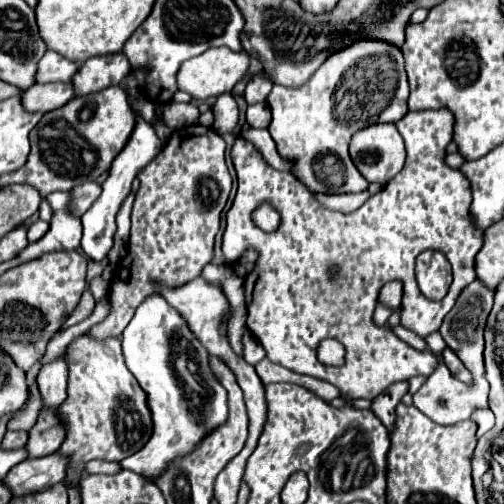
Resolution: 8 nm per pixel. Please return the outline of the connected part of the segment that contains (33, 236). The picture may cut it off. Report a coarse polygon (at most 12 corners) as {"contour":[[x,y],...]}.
{"contour":[[36,220],[28,230],[28,242],[40,240],[48,232],[48,222]]}

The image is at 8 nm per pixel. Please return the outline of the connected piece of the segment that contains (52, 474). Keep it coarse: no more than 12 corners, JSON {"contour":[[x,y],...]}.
{"contour":[[68,456],[26,458],[4,482],[14,496],[64,482]]}

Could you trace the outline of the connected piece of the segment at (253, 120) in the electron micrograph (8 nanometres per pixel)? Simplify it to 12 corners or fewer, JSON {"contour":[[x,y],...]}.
{"contour":[[266,102],[248,106],[246,122],[252,128],[270,124]]}

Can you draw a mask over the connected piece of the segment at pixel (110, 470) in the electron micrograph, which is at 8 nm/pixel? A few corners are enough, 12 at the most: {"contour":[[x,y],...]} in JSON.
{"contour":[[92,460],[86,474],[116,474],[122,470],[118,462]]}

